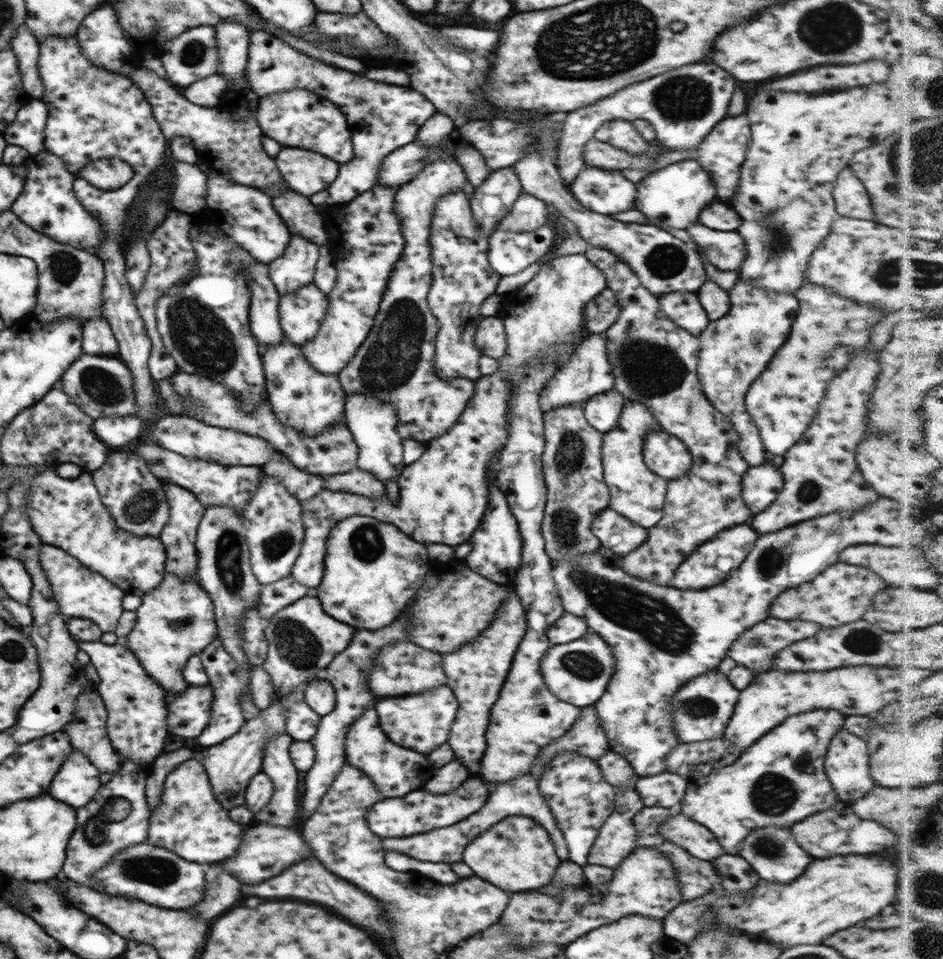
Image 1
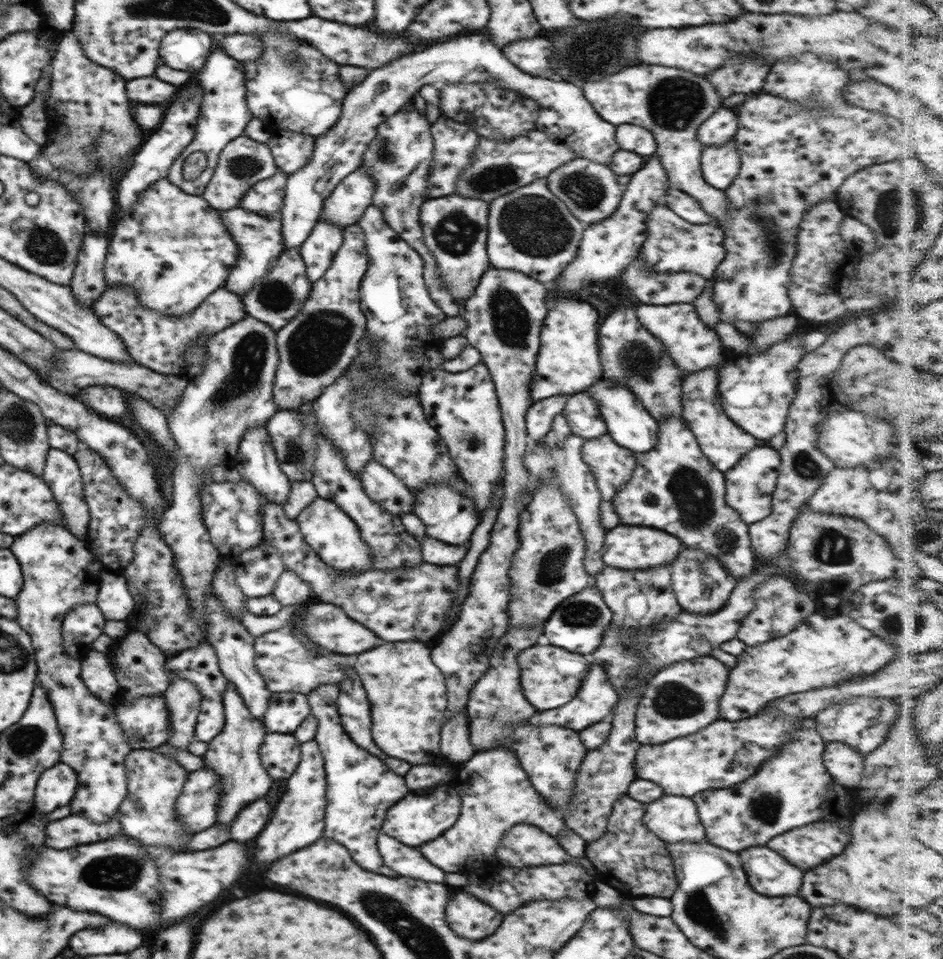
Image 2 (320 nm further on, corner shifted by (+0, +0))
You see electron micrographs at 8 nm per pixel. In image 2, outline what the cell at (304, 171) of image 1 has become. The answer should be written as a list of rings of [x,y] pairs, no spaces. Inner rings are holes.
[[[275,130],[267,145],[279,170],[284,171],[288,176],[308,162],[315,148],[315,138],[291,130]]]

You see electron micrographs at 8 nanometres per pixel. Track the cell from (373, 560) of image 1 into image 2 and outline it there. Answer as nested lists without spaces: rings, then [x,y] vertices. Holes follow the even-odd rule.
[[[316,497],[295,518],[299,524],[304,541],[326,565],[336,569],[339,573],[358,573],[372,570],[372,559],[369,546],[360,537],[358,525],[335,502]]]

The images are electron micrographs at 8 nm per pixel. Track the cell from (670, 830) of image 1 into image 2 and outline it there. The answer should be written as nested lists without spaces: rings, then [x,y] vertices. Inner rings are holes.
[[[664,794],[644,808],[647,829],[664,842],[706,841],[704,825],[691,798]]]

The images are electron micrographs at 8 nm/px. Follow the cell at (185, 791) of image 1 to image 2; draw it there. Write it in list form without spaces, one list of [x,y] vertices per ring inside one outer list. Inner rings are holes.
[[[158,748],[156,749],[132,749],[126,756],[124,766],[127,772],[127,793],[124,800],[120,803],[121,812],[120,822],[122,834],[130,836],[145,845],[162,845],[174,848],[173,852],[186,851],[187,844],[191,841],[194,834],[189,834],[187,828],[177,820],[175,816],[175,802],[182,792],[189,772],[176,760],[164,756]]]

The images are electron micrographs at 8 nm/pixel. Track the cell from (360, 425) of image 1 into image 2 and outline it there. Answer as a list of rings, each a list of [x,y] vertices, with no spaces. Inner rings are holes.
[[[370,460],[360,473],[364,492],[390,514],[401,517],[413,512],[415,496],[392,471]]]

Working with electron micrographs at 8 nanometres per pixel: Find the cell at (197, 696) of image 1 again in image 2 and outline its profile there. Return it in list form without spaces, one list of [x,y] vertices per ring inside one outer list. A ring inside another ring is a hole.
[[[162,695],[138,697],[136,701],[114,707],[116,720],[130,748],[154,749],[167,742],[172,728]]]

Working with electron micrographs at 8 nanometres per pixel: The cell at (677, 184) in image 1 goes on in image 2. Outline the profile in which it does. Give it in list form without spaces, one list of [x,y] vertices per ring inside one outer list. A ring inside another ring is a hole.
[[[734,139],[723,145],[704,146],[701,152],[701,173],[714,190],[726,190],[735,180],[741,167]]]

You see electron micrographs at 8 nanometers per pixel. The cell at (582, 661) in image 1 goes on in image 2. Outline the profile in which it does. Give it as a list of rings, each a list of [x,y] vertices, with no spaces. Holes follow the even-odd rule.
[[[536,644],[520,651],[517,663],[520,664],[520,686],[524,696],[536,710],[545,711],[560,708],[576,696],[588,674],[590,660],[587,656],[559,646]]]

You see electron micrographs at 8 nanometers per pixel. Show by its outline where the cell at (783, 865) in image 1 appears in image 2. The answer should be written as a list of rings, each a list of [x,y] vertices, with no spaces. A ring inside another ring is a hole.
[[[756,846],[739,852],[744,873],[753,890],[764,896],[792,896],[798,894],[802,872],[788,864],[780,854],[766,846]]]

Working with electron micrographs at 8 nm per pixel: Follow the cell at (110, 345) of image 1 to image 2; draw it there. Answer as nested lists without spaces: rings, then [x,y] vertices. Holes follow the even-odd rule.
[[[128,285],[106,288],[92,307],[100,322],[121,338],[136,363],[160,374],[176,375],[186,375],[185,350],[189,348],[191,340],[196,340],[201,334],[219,333],[247,315],[241,298],[226,288],[215,290],[190,314],[180,317],[168,316],[143,306],[137,292]]]

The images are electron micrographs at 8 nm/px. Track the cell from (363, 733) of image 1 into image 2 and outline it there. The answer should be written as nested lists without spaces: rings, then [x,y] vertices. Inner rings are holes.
[[[346,669],[346,680],[339,684],[337,709],[346,734],[356,743],[356,746],[377,756],[388,768],[403,777],[412,764],[404,760],[388,756],[374,742],[371,733],[371,706],[360,676],[352,669]]]

